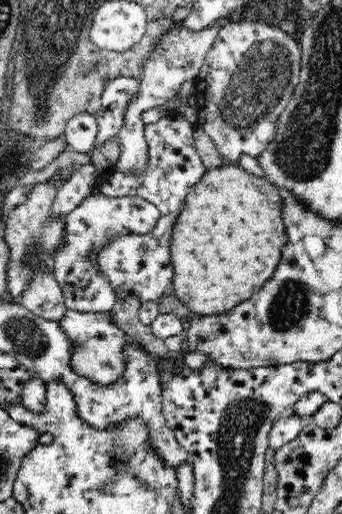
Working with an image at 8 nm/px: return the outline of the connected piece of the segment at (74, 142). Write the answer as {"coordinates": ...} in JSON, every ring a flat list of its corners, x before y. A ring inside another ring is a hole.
{"coordinates":[[81,113,68,119,64,131,68,147,79,153,88,153,96,142,98,127,95,114]]}

